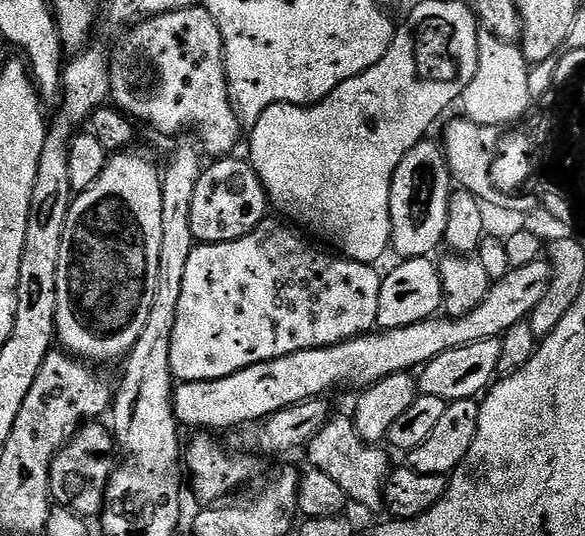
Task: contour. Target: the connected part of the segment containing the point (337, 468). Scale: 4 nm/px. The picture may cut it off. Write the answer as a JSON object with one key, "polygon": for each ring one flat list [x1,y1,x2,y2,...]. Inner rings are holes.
{"polygon":[[331,415,326,425,319,430,308,445,310,451,309,467,324,470,344,490,347,501,363,504,366,508,383,507,382,491,386,485,386,477,392,471,392,463,386,457,385,447,369,444,360,438,353,419,349,415]]}

